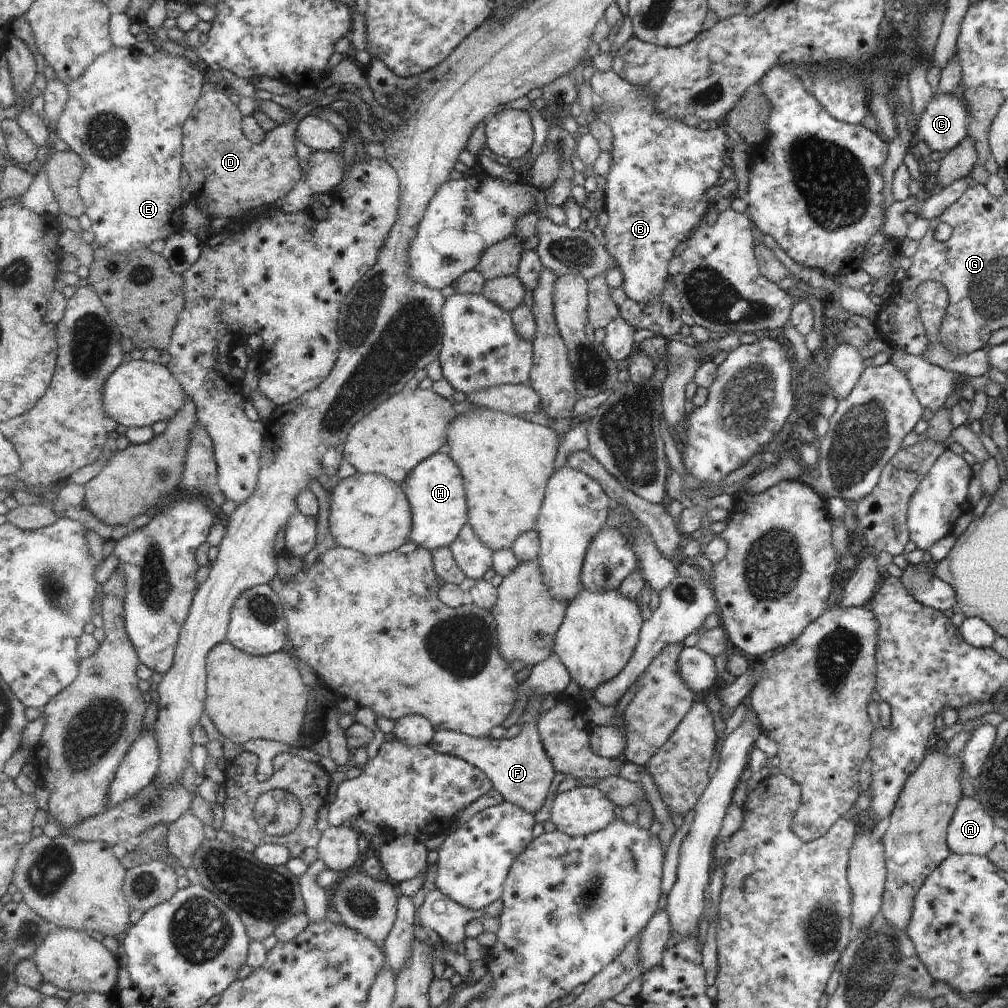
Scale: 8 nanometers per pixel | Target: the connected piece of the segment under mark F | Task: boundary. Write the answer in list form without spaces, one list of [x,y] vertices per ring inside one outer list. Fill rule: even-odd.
[[[532,699],[530,709],[520,718],[521,732],[512,739],[481,738],[457,731],[439,730],[435,732],[434,739],[428,745],[437,752],[464,758],[483,769],[505,801],[523,807],[535,815],[541,812],[551,794],[556,772],[538,731],[537,716],[542,714],[539,712],[539,704],[541,699]]]

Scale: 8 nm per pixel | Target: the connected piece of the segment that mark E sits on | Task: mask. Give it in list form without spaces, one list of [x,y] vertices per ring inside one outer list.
[[[113,47],[106,55],[101,55],[88,69],[87,72],[68,86],[69,100],[63,114],[59,117],[54,136],[61,138],[69,148],[73,149],[86,161],[86,170],[79,183],[82,199],[86,204],[86,216],[91,220],[91,230],[96,242],[101,247],[110,248],[115,252],[130,253],[157,242],[157,240],[170,239],[174,234],[181,232],[185,224],[183,200],[181,200],[181,170],[183,170],[183,137],[184,124],[190,118],[198,100],[202,98],[201,88],[205,82],[205,76],[191,66],[192,62],[181,55],[172,55],[165,50],[157,50],[153,55],[141,54],[138,49]]]

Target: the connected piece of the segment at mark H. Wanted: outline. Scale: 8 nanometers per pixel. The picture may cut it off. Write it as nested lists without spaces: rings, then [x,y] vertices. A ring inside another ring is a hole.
[[[441,451],[419,463],[401,485],[414,512],[411,541],[434,552],[443,547],[450,547],[458,539],[459,533],[470,522],[470,506],[465,484],[462,468],[459,468],[449,452]]]

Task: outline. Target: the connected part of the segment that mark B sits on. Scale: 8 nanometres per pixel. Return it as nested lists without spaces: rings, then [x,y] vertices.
[[[613,69],[606,73],[596,70],[590,78],[590,86],[595,94],[599,96],[597,100],[600,102],[599,107],[594,109],[594,111],[602,121],[605,121],[611,127],[614,134],[614,147],[611,152],[612,162],[609,172],[605,175],[606,188],[603,190],[604,198],[602,202],[609,220],[603,230],[603,236],[606,241],[605,247],[612,254],[612,258],[620,268],[620,272],[623,276],[621,288],[625,291],[625,294],[638,303],[653,303],[663,296],[663,293],[667,288],[667,283],[669,280],[672,280],[669,272],[667,272],[667,268],[669,268],[671,258],[675,257],[675,248],[677,248],[683,240],[689,240],[692,235],[691,230],[693,230],[693,228],[701,222],[701,218],[705,216],[705,210],[707,210],[707,198],[705,198],[705,192],[707,192],[707,190],[715,184],[715,180],[719,178],[719,168],[723,166],[723,155],[725,155],[723,152],[723,148],[725,148],[725,134],[719,130],[719,126],[701,131],[697,129],[696,126],[685,124],[683,119],[668,117],[661,109],[658,109],[658,100],[656,99],[653,90],[649,87],[636,85],[631,81],[625,80]]]

